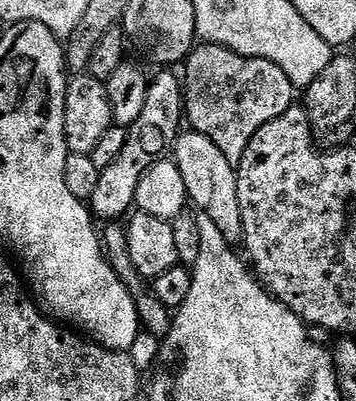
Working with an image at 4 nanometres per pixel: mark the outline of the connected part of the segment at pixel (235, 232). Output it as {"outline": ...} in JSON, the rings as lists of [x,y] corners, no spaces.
{"outline":[[[181,140],[175,141],[172,146],[172,160],[180,168],[180,176],[184,176],[184,184],[186,185],[186,196],[191,203],[194,202],[198,206],[202,206],[201,213],[205,217],[210,218],[216,224],[216,228],[220,228],[220,232],[226,237],[226,241],[234,244],[243,237],[242,233],[242,213],[240,212],[240,200],[238,199],[238,171],[236,169],[235,163],[228,160],[228,156],[224,156],[224,152],[220,152],[220,148],[216,148],[216,144],[209,140],[197,140],[198,142],[181,142]]]}

